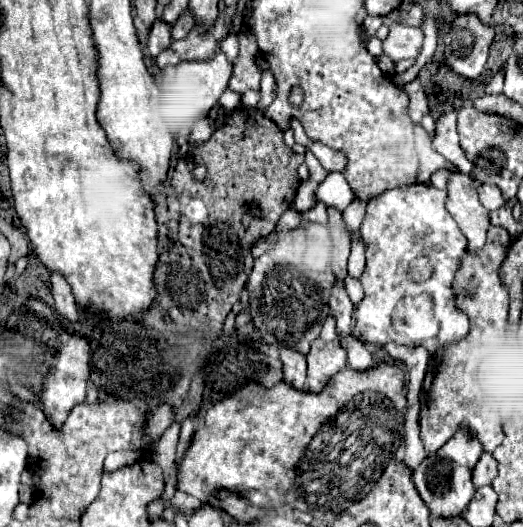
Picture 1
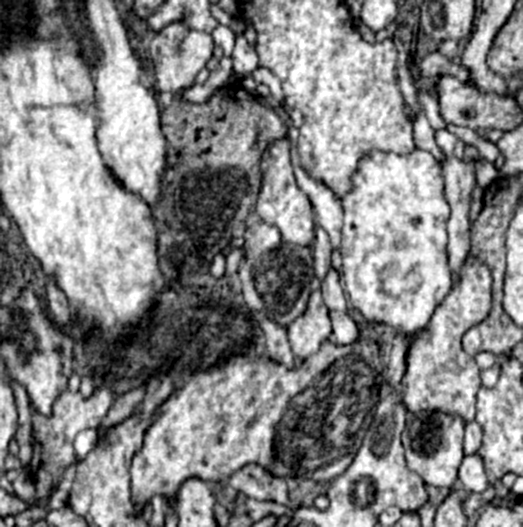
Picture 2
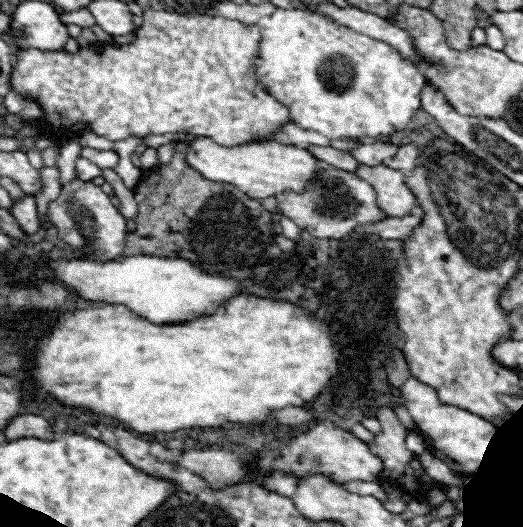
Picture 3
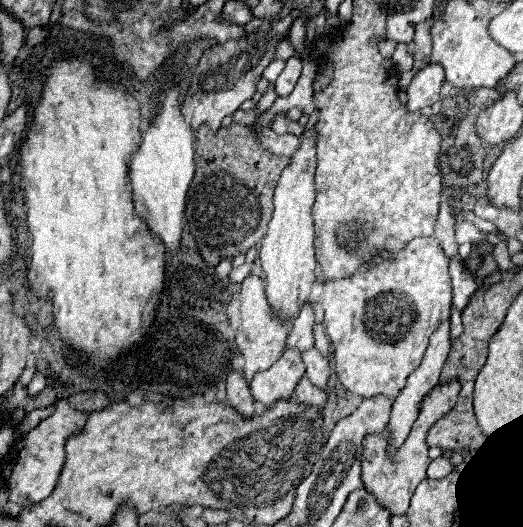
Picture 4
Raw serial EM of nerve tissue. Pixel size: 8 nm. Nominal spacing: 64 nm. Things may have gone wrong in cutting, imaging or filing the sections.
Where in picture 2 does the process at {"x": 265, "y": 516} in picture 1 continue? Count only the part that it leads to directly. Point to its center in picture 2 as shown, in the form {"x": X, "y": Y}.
{"x": 247, "y": 512}

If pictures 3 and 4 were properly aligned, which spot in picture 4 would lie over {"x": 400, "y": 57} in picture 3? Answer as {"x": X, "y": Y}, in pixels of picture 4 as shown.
{"x": 408, "y": 376}

